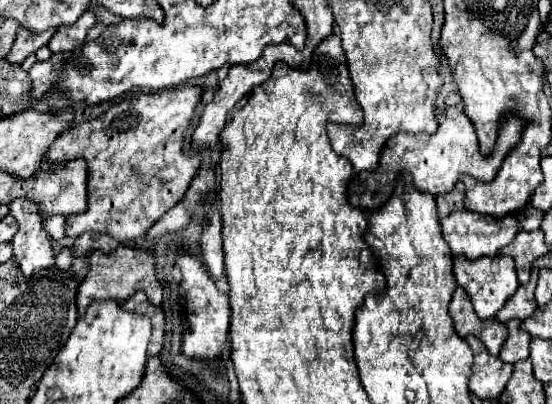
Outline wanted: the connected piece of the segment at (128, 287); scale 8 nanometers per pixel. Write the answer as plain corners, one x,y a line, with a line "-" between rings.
119,246
115,252
109,252
109,254
93,250
91,252
89,272
87,272
87,276
81,282
81,288
77,292
79,314
85,314
87,306
93,300
111,298
111,300
121,302
121,300
129,298
137,290
143,290
147,294
149,302
155,304
155,306
159,306
163,302
163,284
155,278
155,256
153,256
151,250
127,248
127,246

